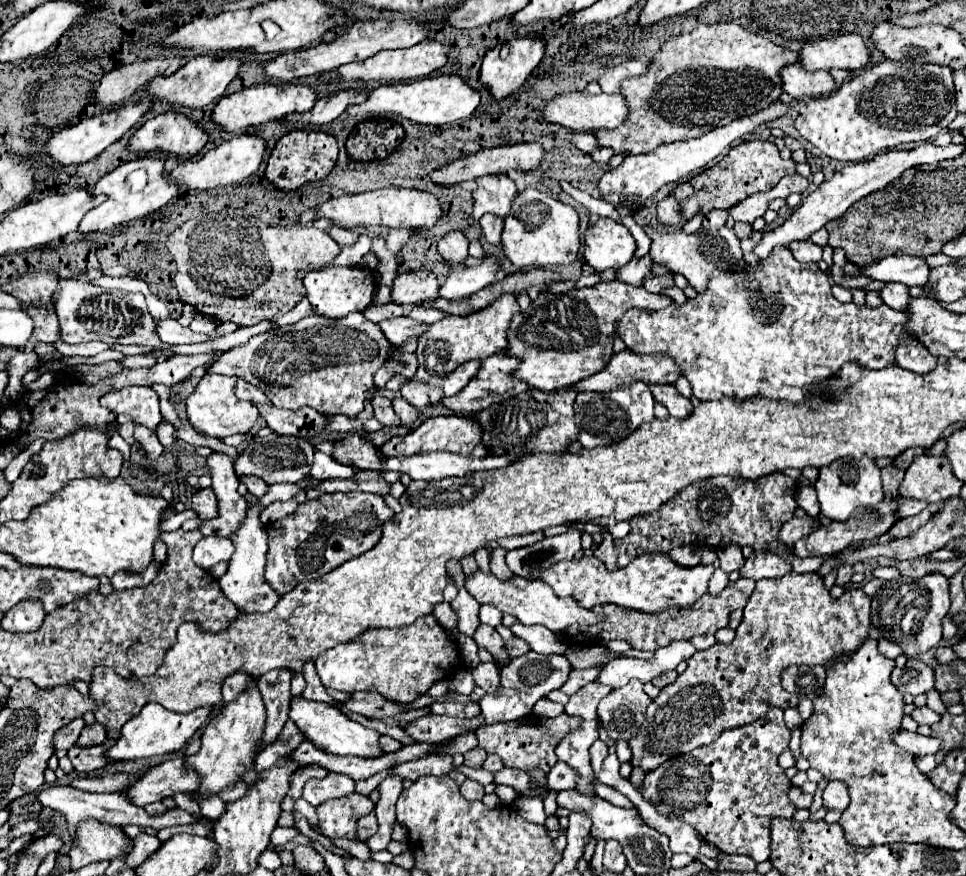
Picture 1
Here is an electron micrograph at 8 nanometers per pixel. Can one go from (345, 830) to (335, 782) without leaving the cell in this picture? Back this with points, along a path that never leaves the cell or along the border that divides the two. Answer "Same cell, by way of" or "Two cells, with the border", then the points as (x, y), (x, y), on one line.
Two cells, with the border (316, 807), (323, 805), (326, 801), (331, 801), (332, 799), (337, 799), (340, 797), (347, 797), (348, 795), (350, 795), (350, 793), (355, 793)

